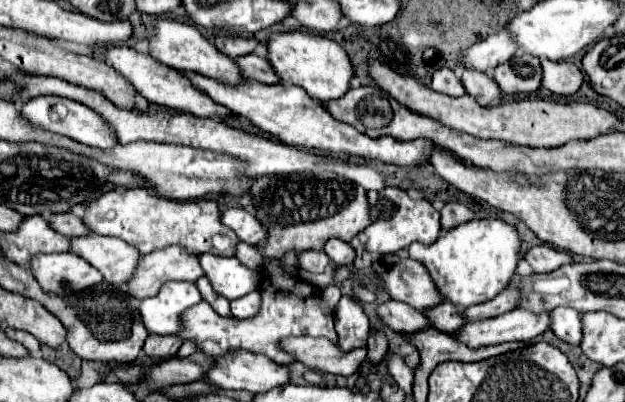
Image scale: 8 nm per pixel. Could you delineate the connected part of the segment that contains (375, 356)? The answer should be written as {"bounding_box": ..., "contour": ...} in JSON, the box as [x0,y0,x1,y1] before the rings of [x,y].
{"bounding_box":[366,330,388,362],"contour":[[[370,330],[366,346],[368,346],[370,362],[380,362],[388,350],[388,338],[382,330]]]}

